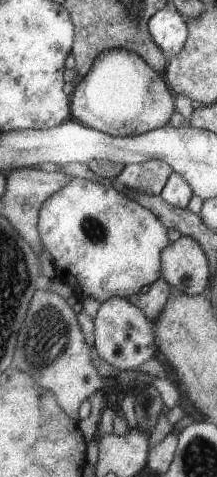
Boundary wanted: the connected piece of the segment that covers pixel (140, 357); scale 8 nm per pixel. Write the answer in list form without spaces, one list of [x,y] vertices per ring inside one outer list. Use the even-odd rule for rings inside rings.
[[[115,296],[102,302],[94,320],[95,349],[98,356],[119,371],[139,370],[158,352],[152,321],[127,298]]]

